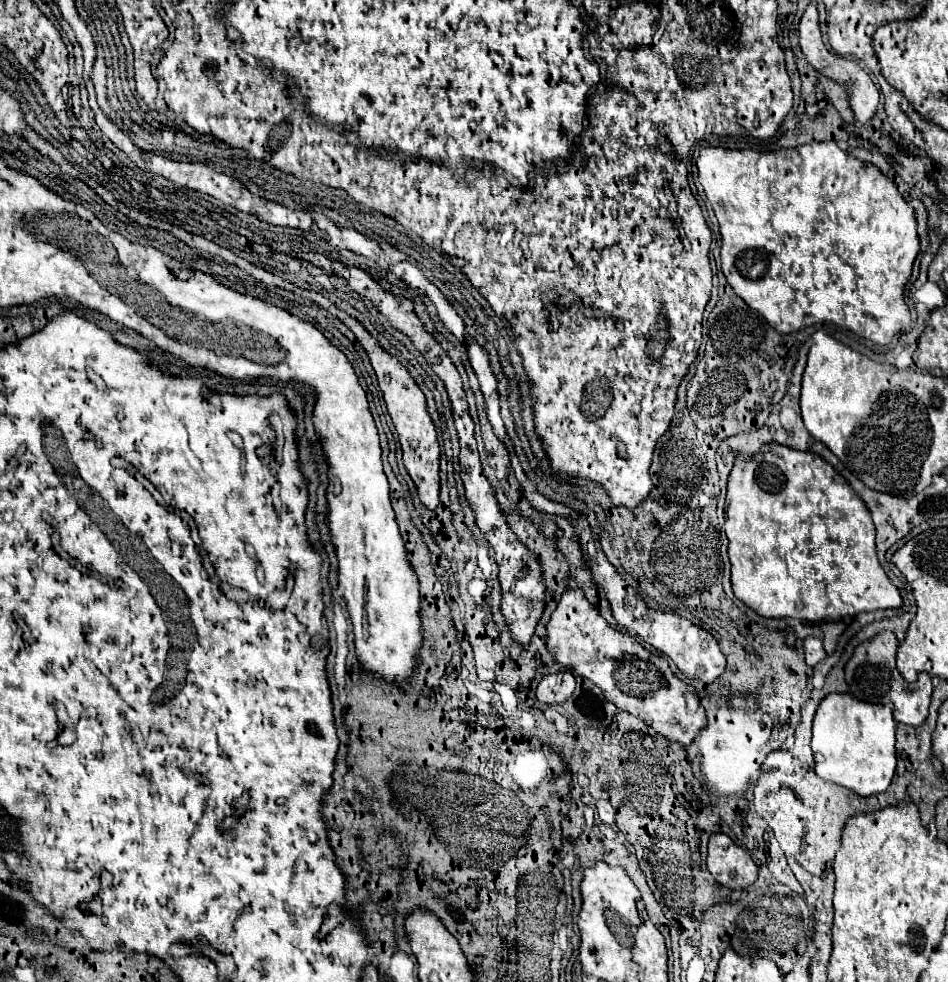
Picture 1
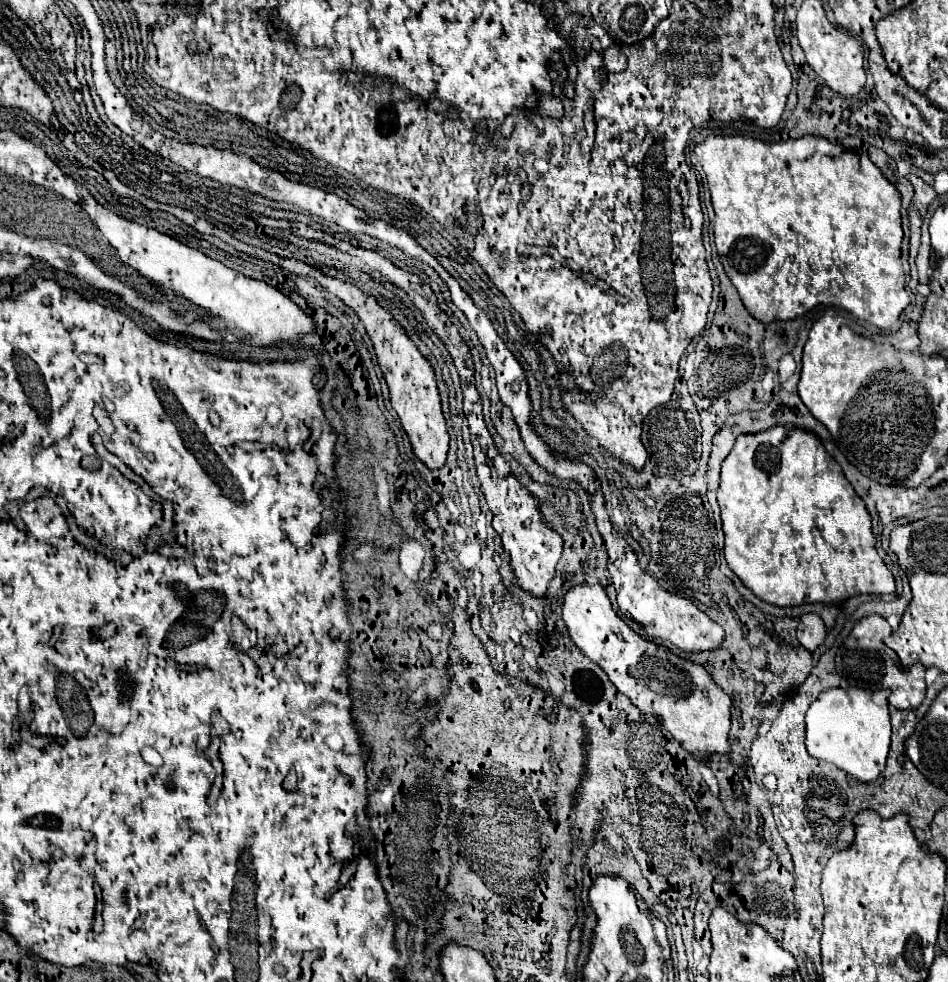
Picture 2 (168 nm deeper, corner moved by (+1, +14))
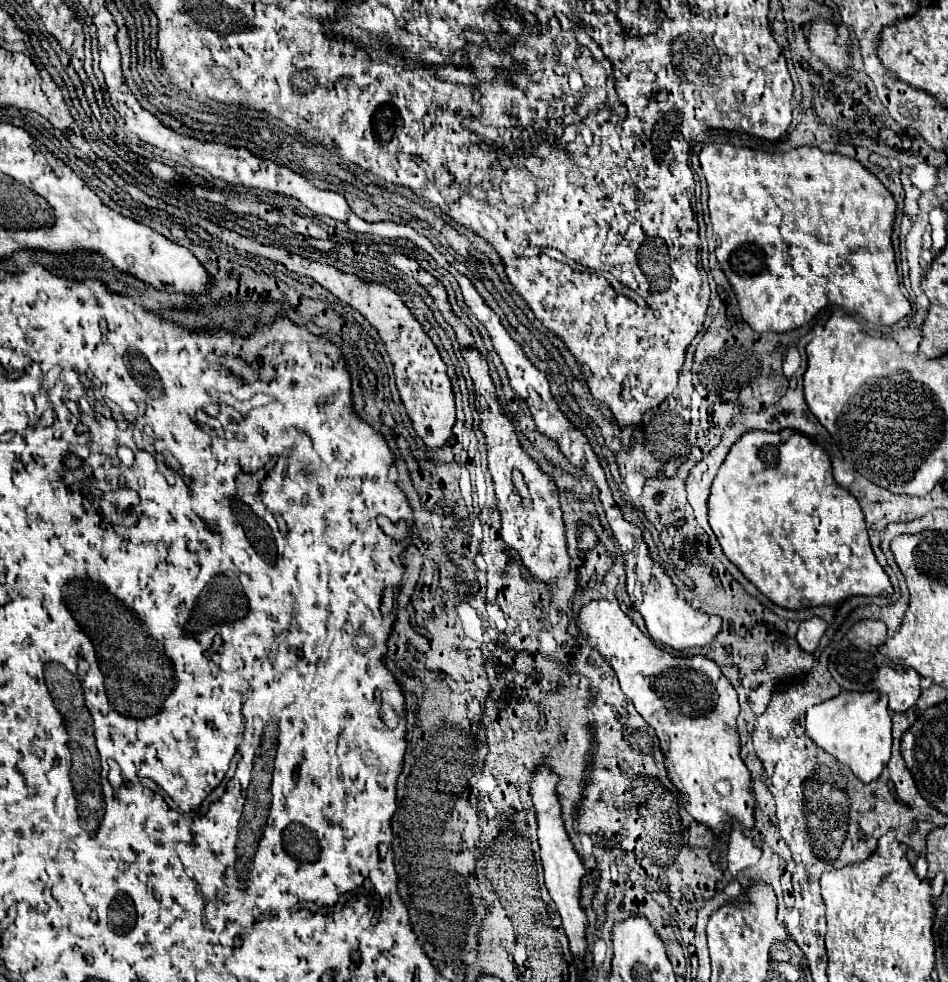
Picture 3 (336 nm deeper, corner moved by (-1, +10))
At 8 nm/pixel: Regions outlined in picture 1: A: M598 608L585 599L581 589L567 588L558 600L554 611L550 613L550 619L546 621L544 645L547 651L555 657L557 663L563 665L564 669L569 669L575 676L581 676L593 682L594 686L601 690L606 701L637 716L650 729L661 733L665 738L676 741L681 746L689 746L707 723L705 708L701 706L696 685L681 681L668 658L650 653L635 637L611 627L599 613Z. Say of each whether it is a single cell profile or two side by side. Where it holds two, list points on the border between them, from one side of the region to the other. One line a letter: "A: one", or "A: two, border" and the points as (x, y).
A: one

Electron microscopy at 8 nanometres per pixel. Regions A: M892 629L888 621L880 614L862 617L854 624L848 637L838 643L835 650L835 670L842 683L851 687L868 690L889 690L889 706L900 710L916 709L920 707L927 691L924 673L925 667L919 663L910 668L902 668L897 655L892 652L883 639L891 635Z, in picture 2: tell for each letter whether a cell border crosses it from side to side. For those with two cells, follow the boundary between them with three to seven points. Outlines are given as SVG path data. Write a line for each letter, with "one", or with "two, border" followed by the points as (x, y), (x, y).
A: one

